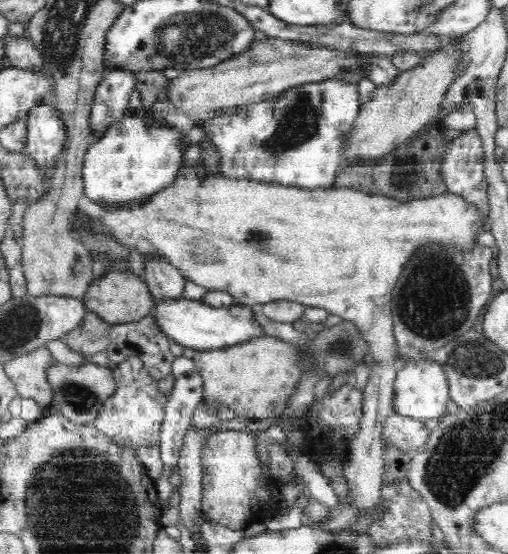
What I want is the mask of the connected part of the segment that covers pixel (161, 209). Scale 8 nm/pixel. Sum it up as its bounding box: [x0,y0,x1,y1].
[92,166,482,515]

